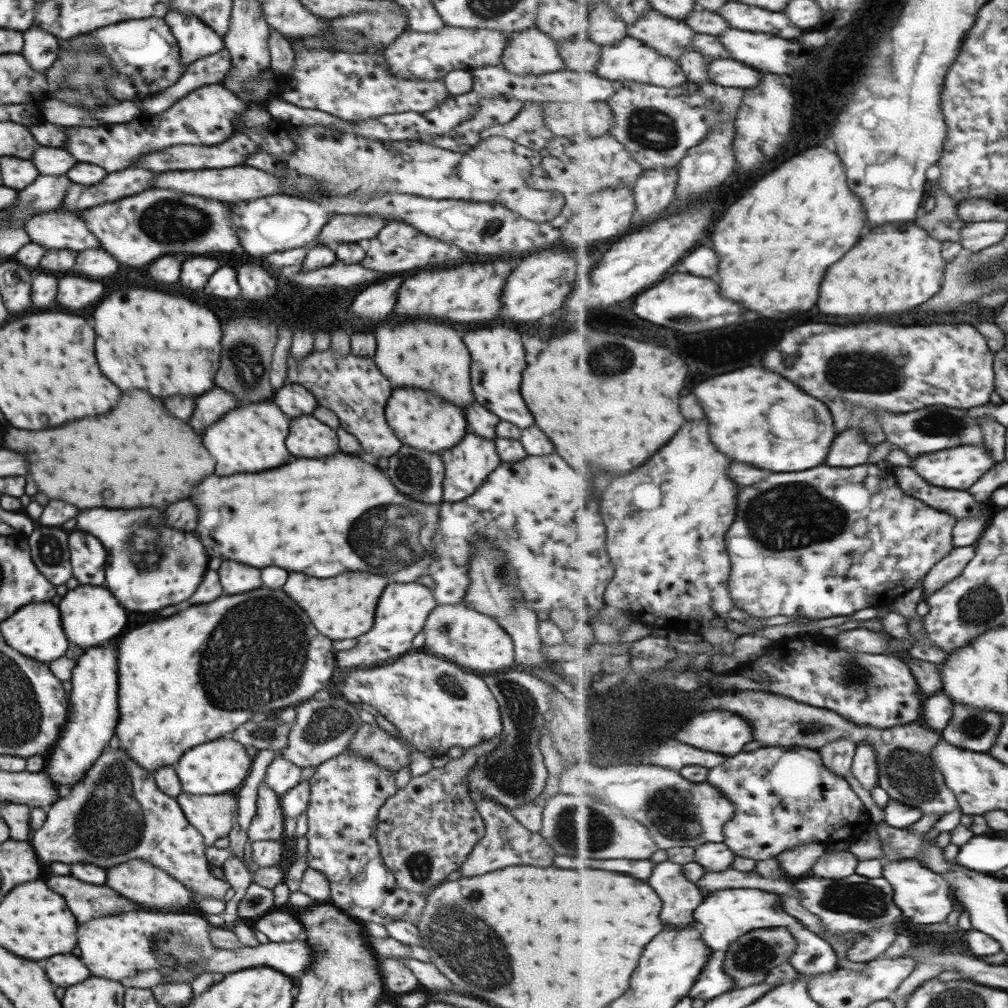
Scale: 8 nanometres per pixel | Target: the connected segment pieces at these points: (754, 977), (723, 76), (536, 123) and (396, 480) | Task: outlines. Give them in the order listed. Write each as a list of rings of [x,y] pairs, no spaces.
[[[777,927],[774,929],[757,929],[738,938],[730,944],[726,954],[725,972],[733,976],[735,988],[749,988],[753,984],[765,983],[769,978],[769,972],[773,968],[780,967],[793,956],[797,950],[797,939],[787,927]]]
[[[727,58],[708,60],[709,78],[715,84],[748,89],[756,87],[761,82],[761,71],[748,64]]]
[[[523,102],[521,110],[513,117],[513,120],[510,120],[509,124],[496,124],[483,128],[478,138],[487,139],[491,134],[503,136],[525,148],[543,152],[554,134],[549,132],[549,128],[544,123],[542,108],[541,103]]]
[[[401,446],[393,456],[389,456],[385,472],[399,492],[421,504],[439,505],[445,467],[437,454],[440,452],[421,452]]]

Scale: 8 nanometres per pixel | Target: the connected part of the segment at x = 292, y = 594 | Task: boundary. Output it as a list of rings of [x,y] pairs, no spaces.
[[[289,572],[287,582],[283,584],[283,592],[303,608],[303,612],[311,618],[311,624],[319,634],[329,640],[357,638],[365,634],[373,624],[373,610],[379,594],[383,592],[387,580],[385,576],[371,576],[365,572],[349,572],[339,574],[327,580],[313,580],[313,576],[301,576],[297,572]]]

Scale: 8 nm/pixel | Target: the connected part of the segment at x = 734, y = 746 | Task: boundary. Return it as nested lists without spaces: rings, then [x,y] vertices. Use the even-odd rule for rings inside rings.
[[[713,710],[713,712],[703,712],[703,714],[695,716],[693,720],[689,720],[679,730],[677,740],[694,747],[699,747],[701,750],[733,756],[739,754],[745,744],[753,742],[753,726],[741,714],[725,712],[725,710]]]

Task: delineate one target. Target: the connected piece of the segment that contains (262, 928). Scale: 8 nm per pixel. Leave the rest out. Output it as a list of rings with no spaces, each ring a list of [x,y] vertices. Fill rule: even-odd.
[[[272,909],[254,925],[253,931],[264,934],[269,942],[291,942],[301,937],[302,924],[292,915]]]

